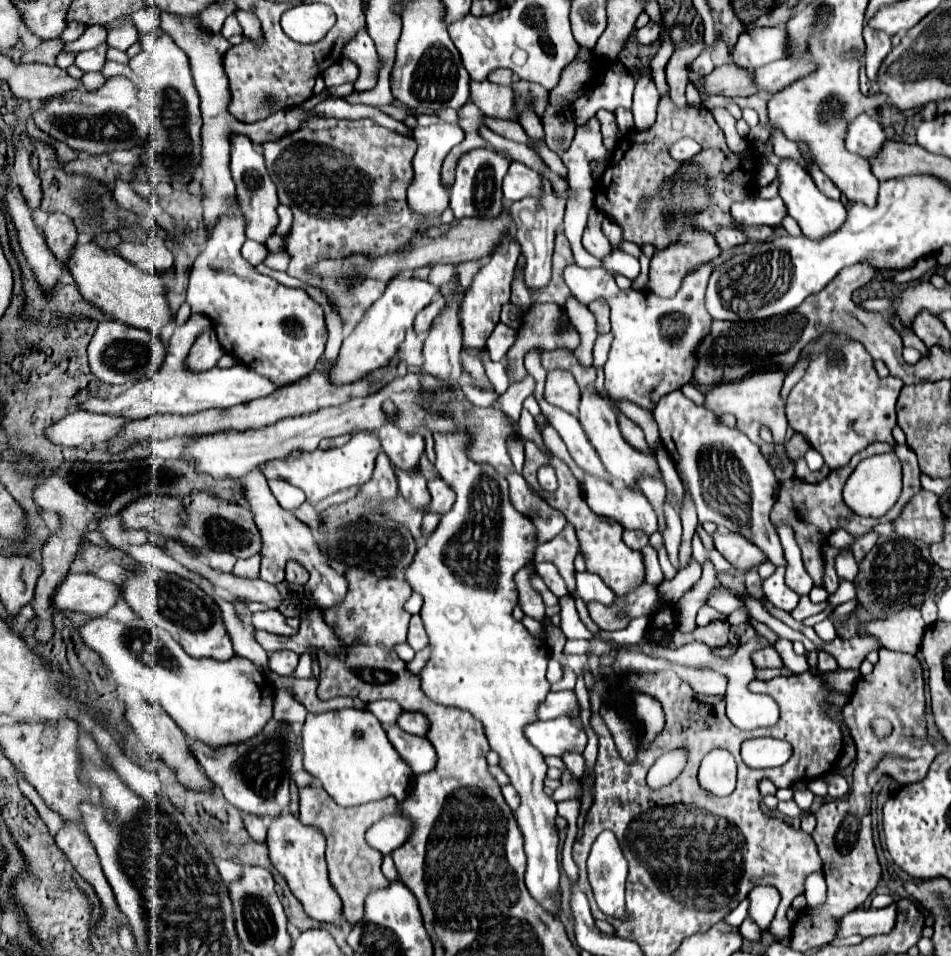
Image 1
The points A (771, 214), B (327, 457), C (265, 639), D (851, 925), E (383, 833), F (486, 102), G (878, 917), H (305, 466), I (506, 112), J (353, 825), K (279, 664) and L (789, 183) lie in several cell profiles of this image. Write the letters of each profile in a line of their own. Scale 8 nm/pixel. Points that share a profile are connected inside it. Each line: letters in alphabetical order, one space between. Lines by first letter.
A
B H
C
D G
E
F I
J
K
L

